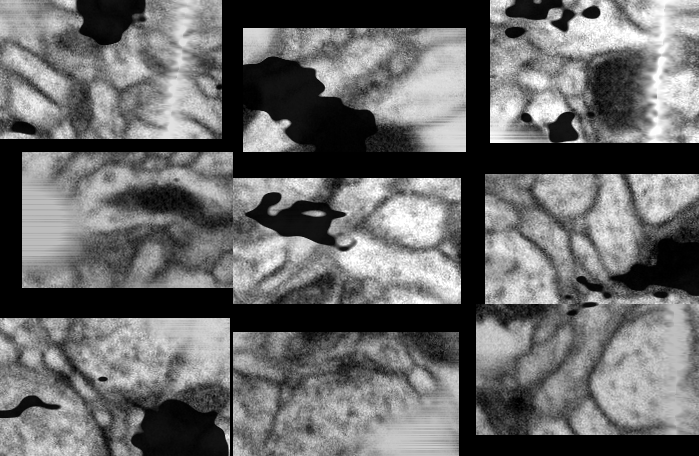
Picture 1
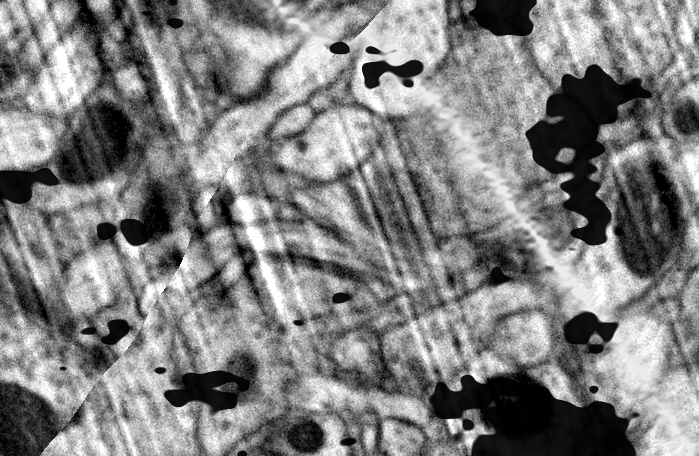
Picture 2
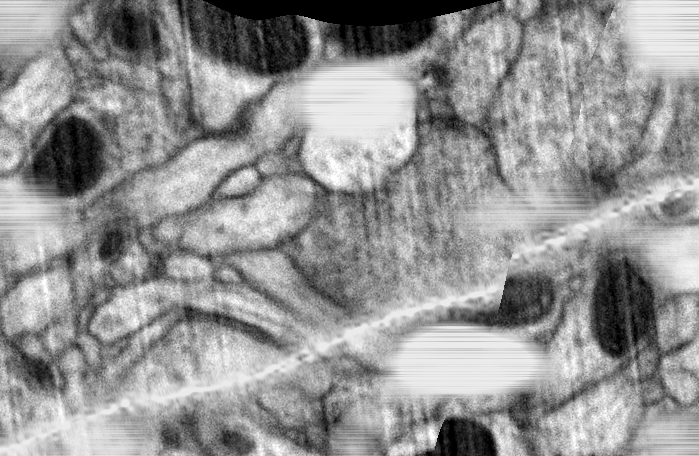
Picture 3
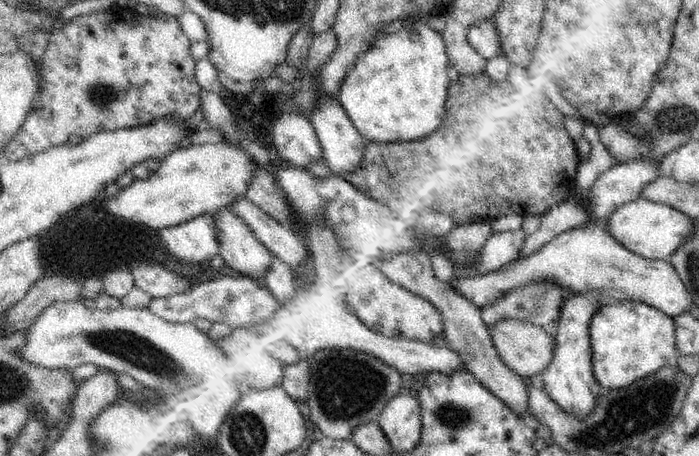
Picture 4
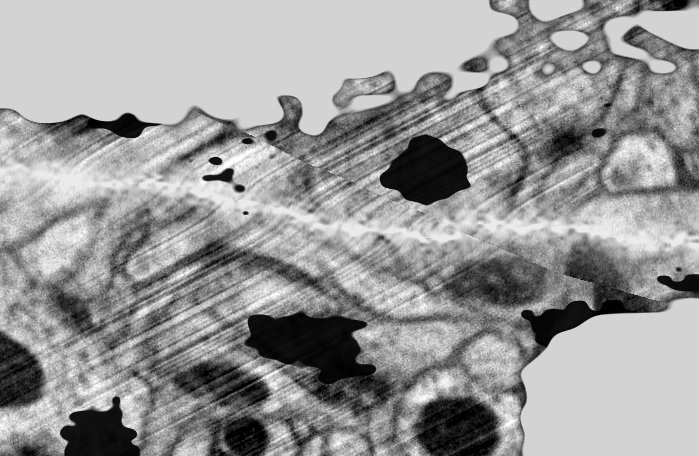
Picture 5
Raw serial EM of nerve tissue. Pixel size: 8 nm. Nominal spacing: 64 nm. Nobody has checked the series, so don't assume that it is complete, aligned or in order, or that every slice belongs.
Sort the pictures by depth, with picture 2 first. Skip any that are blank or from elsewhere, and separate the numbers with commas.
2, 3, 5, 4, 1

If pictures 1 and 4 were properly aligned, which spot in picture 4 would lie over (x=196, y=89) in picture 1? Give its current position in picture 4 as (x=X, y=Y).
(x=430, y=270)

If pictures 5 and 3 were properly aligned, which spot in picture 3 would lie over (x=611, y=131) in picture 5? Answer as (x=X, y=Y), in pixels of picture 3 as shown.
(x=640, y=173)

